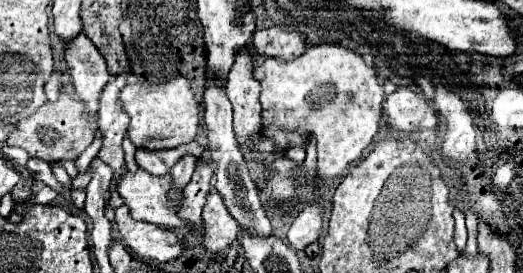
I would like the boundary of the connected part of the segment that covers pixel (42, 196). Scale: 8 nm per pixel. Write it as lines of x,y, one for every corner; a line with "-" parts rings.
34,182
34,186
32,186
32,198
34,198
36,204
50,204
56,196
58,194
50,186
46,186
44,182

